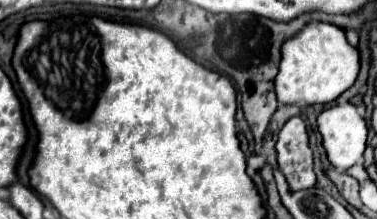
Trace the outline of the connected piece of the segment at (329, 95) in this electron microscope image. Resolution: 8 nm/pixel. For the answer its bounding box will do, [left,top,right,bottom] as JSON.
[275,23,361,105]

